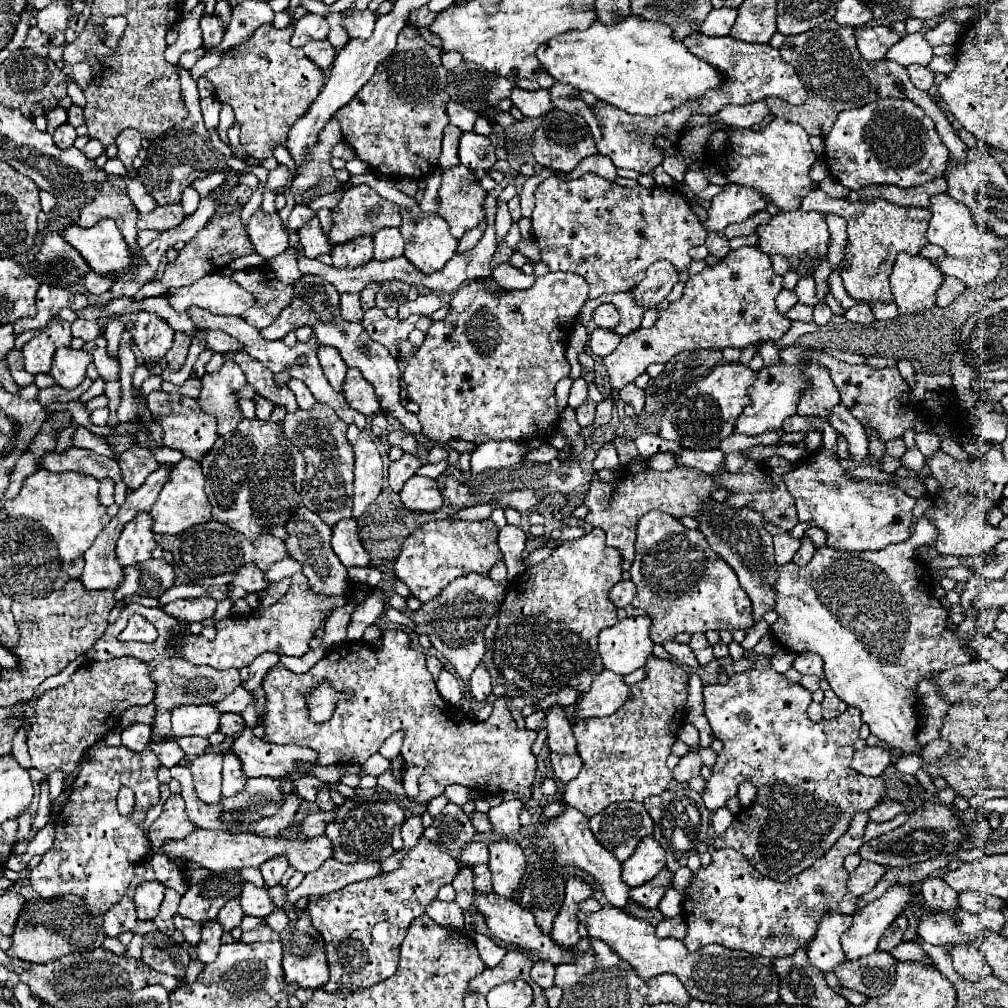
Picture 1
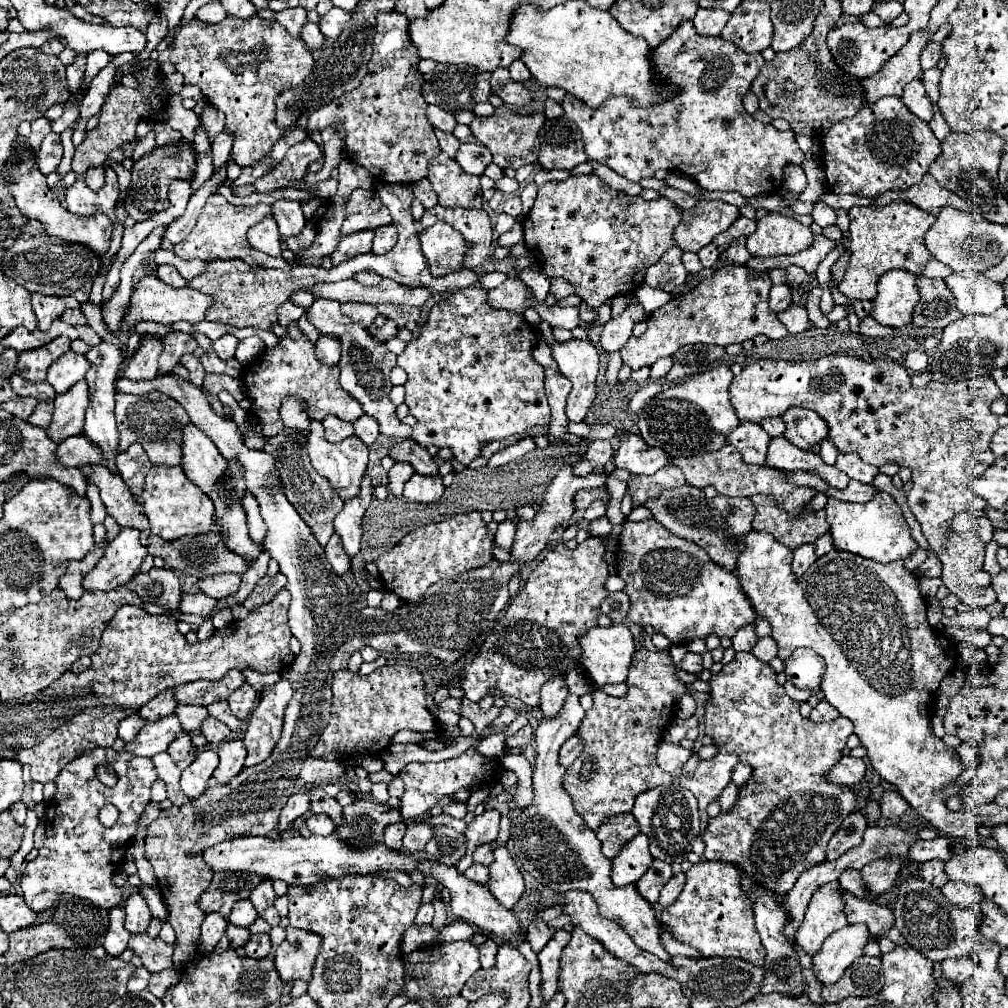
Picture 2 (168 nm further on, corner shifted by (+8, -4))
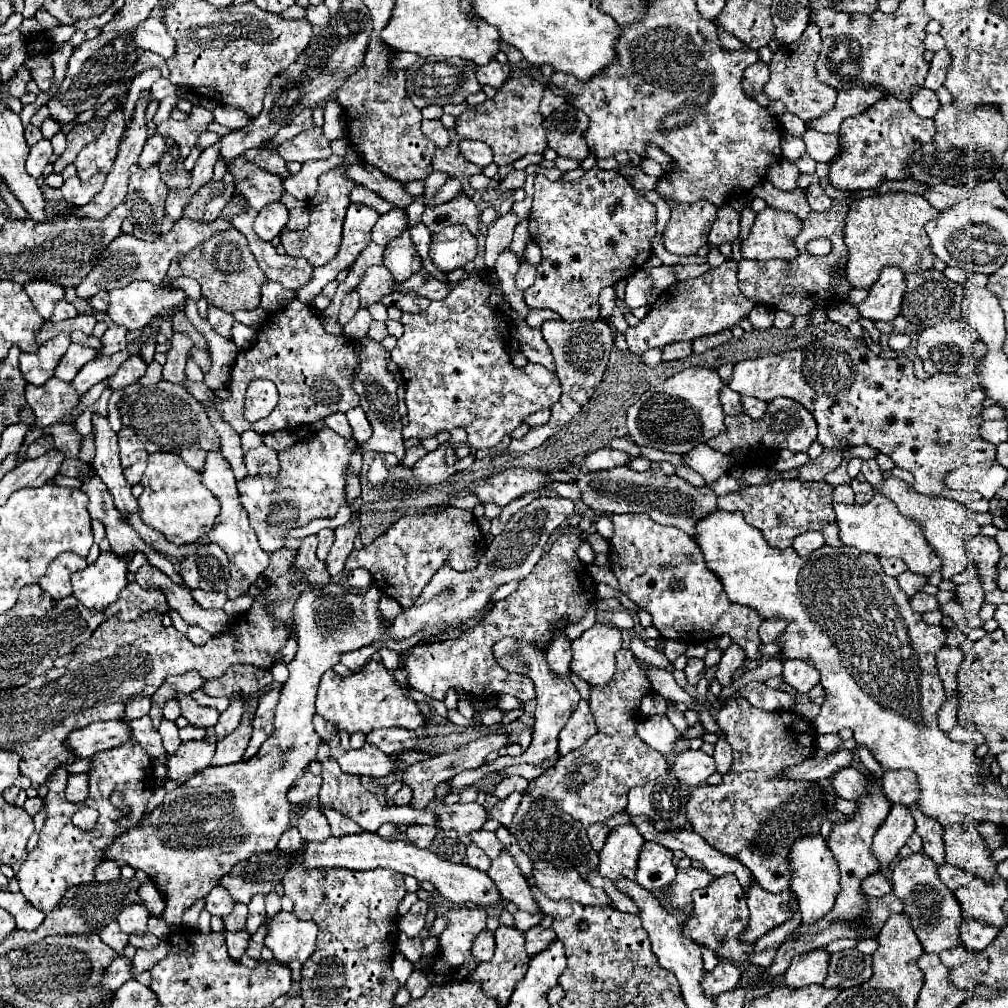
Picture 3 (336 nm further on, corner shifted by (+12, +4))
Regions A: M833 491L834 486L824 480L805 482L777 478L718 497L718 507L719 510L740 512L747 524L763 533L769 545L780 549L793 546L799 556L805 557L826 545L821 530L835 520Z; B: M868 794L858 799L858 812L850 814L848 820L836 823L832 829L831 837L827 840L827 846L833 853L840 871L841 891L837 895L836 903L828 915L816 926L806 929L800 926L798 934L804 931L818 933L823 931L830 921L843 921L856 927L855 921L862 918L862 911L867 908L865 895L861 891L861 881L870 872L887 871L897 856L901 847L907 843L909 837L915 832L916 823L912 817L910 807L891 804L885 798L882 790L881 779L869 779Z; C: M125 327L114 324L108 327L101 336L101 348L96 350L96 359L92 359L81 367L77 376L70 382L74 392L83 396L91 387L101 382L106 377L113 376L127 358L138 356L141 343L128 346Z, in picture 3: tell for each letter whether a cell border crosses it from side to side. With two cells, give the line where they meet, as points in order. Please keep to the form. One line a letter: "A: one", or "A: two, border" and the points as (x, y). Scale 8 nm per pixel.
A: two, border (820, 530), (801, 533), (794, 539), (792, 545)
B: two, border (892, 804), (886, 816), (876, 828), (870, 844), (870, 852), (877, 861), (880, 870)
C: two, border (127, 345), (119, 352), (97, 356)

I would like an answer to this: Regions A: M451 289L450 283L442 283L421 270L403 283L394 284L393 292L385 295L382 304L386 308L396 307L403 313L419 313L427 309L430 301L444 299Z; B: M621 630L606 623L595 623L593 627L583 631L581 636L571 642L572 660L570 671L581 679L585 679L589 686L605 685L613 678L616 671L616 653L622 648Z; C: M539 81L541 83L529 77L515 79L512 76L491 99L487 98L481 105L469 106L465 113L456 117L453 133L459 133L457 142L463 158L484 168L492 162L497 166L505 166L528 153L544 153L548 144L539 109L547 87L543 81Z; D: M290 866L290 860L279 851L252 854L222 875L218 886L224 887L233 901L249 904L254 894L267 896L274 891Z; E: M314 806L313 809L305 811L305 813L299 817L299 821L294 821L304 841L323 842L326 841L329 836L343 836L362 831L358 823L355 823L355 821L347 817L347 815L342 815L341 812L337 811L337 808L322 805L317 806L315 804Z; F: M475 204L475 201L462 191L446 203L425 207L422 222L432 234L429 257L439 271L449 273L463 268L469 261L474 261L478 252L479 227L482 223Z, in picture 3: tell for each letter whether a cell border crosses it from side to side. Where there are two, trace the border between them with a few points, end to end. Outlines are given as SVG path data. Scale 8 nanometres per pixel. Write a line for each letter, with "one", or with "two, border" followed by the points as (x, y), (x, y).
A: two, border (393, 292), (413, 291), (419, 296), (430, 300)
B: one
C: two, border (459, 139), (481, 140), (491, 151), (494, 161)
D: one
E: two, border (319, 806), (319, 810), (326, 818), (332, 835)
F: two, border (431, 233), (450, 224), (458, 223), (462, 224), (477, 238)

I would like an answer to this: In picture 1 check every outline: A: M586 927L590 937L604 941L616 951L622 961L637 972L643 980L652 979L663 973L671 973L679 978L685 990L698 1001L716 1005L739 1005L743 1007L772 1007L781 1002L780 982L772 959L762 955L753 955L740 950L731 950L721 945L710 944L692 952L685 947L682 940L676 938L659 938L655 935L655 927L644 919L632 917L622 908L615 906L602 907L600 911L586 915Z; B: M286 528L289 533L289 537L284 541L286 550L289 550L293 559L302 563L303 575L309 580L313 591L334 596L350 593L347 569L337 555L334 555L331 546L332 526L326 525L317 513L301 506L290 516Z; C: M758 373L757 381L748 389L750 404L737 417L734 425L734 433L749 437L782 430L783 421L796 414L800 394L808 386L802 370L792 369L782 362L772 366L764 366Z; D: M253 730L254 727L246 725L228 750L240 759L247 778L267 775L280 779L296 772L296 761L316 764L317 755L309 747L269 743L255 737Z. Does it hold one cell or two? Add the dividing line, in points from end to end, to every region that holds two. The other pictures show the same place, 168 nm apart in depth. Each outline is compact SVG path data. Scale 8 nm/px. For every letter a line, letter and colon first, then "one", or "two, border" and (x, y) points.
A: one
B: one
C: one
D: one

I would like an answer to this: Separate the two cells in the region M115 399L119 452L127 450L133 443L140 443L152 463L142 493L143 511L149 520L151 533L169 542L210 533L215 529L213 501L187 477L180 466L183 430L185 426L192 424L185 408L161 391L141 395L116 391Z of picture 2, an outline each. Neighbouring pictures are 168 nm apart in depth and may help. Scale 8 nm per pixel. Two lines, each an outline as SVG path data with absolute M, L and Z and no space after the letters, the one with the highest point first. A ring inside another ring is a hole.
M161 391L148 394L115 392L116 424L119 430L119 452L133 443L140 443L152 466L176 466L182 463L182 435L185 426L192 424L185 408Z
M152 466L145 478L143 511L153 535L174 542L180 538L210 533L214 526L215 507L206 492L201 491L181 466Z

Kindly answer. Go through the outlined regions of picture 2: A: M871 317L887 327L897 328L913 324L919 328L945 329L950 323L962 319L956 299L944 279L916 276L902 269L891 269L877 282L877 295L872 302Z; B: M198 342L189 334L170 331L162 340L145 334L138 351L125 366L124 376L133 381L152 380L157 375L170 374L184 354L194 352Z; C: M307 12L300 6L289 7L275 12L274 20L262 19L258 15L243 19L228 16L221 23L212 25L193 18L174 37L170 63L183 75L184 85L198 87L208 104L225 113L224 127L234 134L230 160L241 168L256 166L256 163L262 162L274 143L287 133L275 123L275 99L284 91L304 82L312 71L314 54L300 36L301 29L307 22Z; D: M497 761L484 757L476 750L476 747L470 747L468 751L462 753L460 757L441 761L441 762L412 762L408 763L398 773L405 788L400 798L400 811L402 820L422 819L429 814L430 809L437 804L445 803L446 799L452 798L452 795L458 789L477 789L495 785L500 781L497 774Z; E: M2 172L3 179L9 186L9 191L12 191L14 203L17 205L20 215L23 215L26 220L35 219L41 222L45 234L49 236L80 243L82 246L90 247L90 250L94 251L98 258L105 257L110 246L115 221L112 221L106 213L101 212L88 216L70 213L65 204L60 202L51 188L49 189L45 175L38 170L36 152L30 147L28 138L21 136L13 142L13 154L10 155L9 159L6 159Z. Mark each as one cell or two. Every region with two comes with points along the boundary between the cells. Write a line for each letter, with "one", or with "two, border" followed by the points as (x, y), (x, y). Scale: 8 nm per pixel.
A: two, border (917, 276), (915, 284), (919, 298), (913, 308), (912, 323)
B: two, border (162, 340), (162, 350), (157, 360), (157, 369), (160, 374)
C: two, border (273, 20), (278, 22), (290, 34), (295, 37), (299, 36)
D: one
E: one

